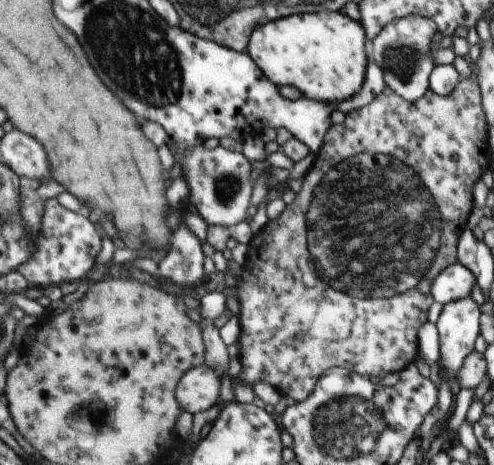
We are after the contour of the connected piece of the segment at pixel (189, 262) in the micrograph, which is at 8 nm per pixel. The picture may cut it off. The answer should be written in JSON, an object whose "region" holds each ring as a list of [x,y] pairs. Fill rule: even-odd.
{"region":[[[179,226],[171,236],[171,250],[159,260],[159,274],[184,290],[196,290],[203,276],[201,241],[187,227]]]}

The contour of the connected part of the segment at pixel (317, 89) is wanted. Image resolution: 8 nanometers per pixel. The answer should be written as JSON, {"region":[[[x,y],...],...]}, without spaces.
{"region":[[[321,10],[302,13],[256,27],[245,53],[273,84],[297,88],[301,97],[323,104],[351,100],[363,84],[367,64],[362,26],[345,14]]]}

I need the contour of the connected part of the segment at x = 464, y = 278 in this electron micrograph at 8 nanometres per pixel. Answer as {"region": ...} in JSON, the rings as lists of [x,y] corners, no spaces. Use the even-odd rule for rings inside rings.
{"region":[[[455,262],[449,264],[447,268],[443,268],[443,271],[431,280],[431,298],[436,303],[445,305],[447,302],[470,296],[473,284],[476,284],[473,274]]]}

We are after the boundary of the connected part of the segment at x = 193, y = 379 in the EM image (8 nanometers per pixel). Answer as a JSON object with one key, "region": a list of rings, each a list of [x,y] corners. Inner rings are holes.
{"region":[[[207,365],[190,368],[176,387],[175,398],[188,413],[206,411],[219,400],[221,377]]]}

